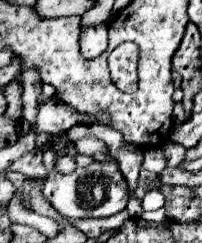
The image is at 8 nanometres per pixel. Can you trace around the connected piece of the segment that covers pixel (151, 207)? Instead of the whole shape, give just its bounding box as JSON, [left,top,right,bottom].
[142,191,164,211]

